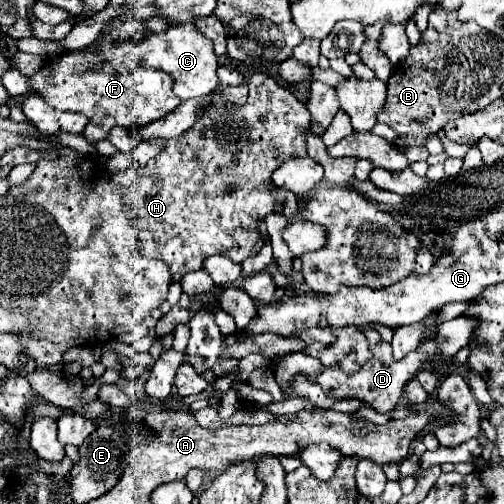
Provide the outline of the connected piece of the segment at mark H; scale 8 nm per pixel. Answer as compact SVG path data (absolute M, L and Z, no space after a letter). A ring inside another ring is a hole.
M229 66L219 68L219 78L221 84L215 90L213 104L205 110L199 122L195 122L195 126L183 132L183 136L167 140L163 152L151 158L143 168L129 168L111 176L111 182L123 190L125 212L135 226L135 246L139 246L139 252L145 258L163 260L173 274L193 272L201 268L201 262L207 256L213 254L223 254L233 262L243 262L245 258L257 254L263 248L263 238L255 228L257 220L275 210L283 210L283 206L271 194L275 188L271 174L287 158L307 156L305 130L309 128L311 116L305 104L299 102L289 88L283 88L283 82L267 74L253 74L245 78ZM241 82L247 82L249 88L247 104L235 106L225 102L221 90Z

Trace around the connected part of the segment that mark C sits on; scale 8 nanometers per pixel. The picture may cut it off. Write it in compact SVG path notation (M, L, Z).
M175 24L163 34L149 34L141 42L141 64L147 68L159 68L172 79L172 90L181 100L199 98L211 94L217 84L217 54L213 52L213 42L205 38L193 24Z

